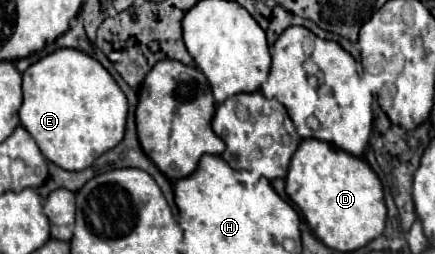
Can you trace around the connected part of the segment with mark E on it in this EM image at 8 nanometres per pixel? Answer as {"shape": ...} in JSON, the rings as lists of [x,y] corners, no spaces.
{"shape":[[[59,48],[23,72],[21,126],[35,138],[43,156],[65,170],[83,170],[117,146],[125,134],[127,98],[111,74],[75,48]]]}

